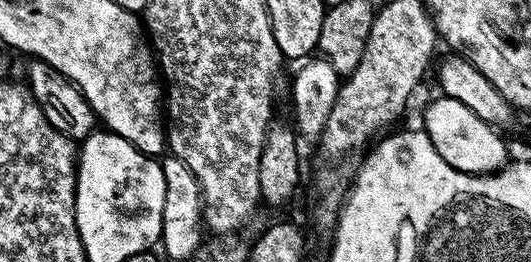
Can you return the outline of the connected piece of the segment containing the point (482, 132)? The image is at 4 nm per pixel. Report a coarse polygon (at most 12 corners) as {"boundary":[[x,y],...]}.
{"boundary":[[439,95],[424,130],[461,172],[493,174],[506,144],[464,102]]}

